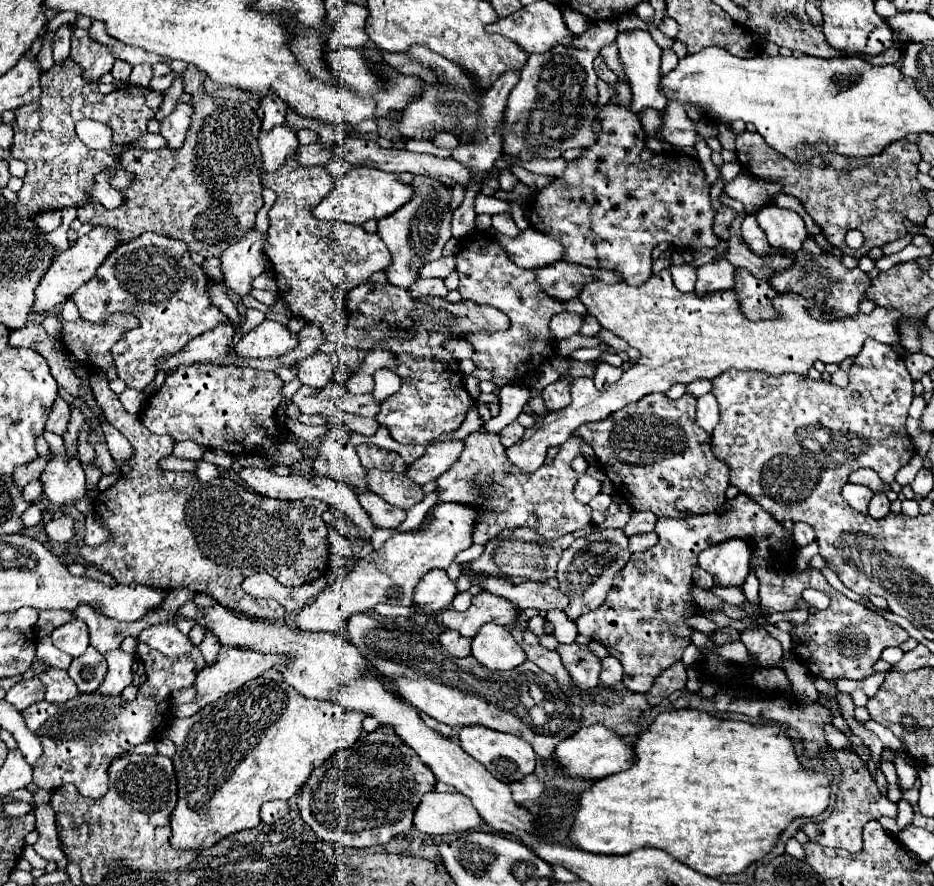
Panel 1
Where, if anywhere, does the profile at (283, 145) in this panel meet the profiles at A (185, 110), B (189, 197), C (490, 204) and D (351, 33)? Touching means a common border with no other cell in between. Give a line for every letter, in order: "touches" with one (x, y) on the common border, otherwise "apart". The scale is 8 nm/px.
A: apart
B: touches (260, 155)
C: apart
D: apart

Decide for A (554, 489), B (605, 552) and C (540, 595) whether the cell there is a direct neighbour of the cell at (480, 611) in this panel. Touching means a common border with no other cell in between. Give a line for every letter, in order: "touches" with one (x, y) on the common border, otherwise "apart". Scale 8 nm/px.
A: apart
B: apart
C: touches (502, 597)

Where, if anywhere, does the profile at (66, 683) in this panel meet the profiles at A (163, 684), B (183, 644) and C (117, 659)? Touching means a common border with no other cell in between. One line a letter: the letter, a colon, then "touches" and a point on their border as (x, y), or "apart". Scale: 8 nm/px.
A: touches (62, 701)
B: apart
C: apart

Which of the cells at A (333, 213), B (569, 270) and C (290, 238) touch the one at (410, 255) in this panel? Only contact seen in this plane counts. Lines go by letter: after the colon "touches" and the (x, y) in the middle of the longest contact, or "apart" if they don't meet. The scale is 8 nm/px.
A: touches (398, 207)
B: apart
C: touches (387, 249)

